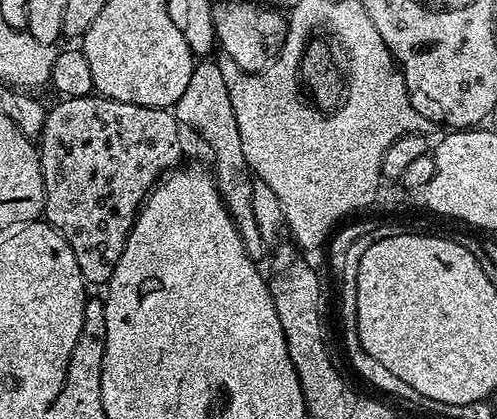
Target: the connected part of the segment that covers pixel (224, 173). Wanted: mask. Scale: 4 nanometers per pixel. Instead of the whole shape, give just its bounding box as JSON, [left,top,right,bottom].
[173,58,267,262]

